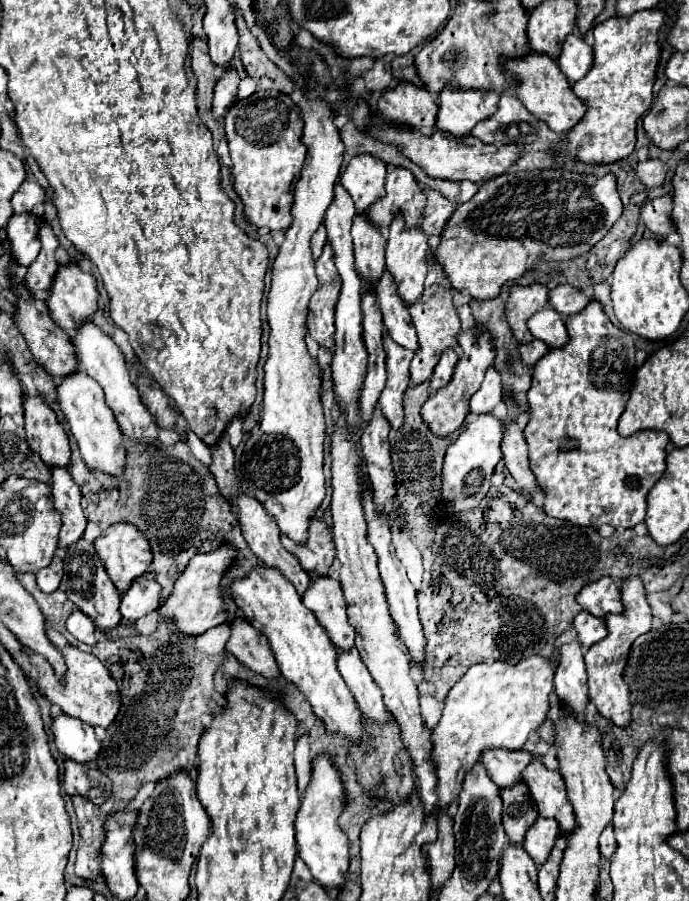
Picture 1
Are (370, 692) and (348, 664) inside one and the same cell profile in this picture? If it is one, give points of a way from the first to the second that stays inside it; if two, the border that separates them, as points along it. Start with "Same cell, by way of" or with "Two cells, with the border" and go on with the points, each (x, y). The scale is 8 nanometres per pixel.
Same cell, by way of (370, 688)

